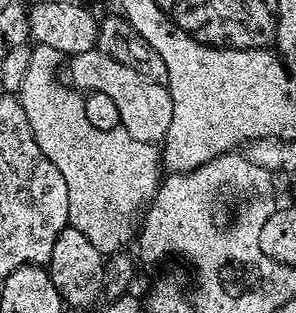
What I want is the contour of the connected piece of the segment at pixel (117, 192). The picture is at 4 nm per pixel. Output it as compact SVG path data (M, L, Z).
M37 45L32 51L30 68L27 69L26 78L22 81L18 97L22 104L22 108L26 112L26 120L30 120L30 128L34 132L34 140L38 140L38 148L42 148L42 152L52 161L54 168L58 168L58 172L62 172L62 178L66 182L69 225L72 225L76 231L86 236L86 240L90 240L90 244L93 244L94 248L97 248L100 254L111 256L115 253L119 253L124 248L123 245L129 240L129 238L129 242L131 241L134 234L134 226L132 230L132 222L134 220L135 222L137 221L139 214L153 199L162 179L162 154L155 143L136 140L134 136L130 135L130 132L126 132L124 127L111 130L110 132L102 132L100 129L90 124L90 120L86 120L84 98L81 97L75 89L69 88L63 81L60 83L59 80L56 79L56 73L58 73L59 70L61 73L62 56L58 52L54 52L54 48L46 48L45 46Z

